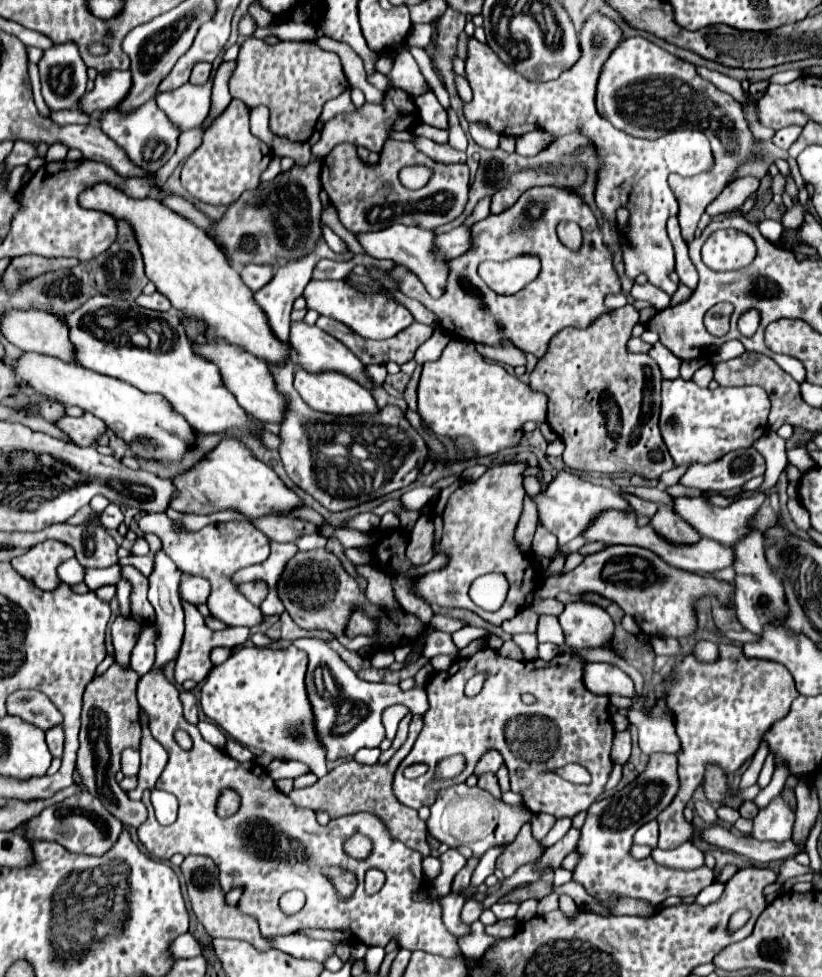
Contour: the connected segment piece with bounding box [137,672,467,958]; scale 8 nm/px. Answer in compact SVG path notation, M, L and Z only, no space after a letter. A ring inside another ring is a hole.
M147 672L141 678L139 688L137 688L137 700L139 700L141 710L145 710L145 714L149 716L149 730L151 730L153 738L169 754L169 762L167 762L163 774L159 776L155 788L171 792L179 800L179 816L177 816L175 824L161 826L157 822L155 814L153 814L153 806L151 806L151 800L149 800L151 790L145 790L143 804L147 806L148 818L137 828L137 834L139 834L139 842L147 848L147 852L151 856L155 856L159 860L169 860L173 854L179 852L183 856L205 854L205 856L213 858L213 862L219 866L221 888L225 892L229 892L231 888L243 886L243 896L239 900L239 908L241 908L241 912L257 918L257 922L261 926L261 934L265 934L265 936L289 934L289 932L299 930L299 928L331 928L331 930L333 928L343 928L343 930L349 928L353 932L353 936L359 942L363 942L365 946L385 946L393 936L399 936L399 946L407 948L411 952L413 950L423 950L423 952L429 952L429 954L439 954L443 958L463 956L456 937L447 931L441 921L442 908L439 906L439 898L451 892L451 880L453 880L453 876L467 862L459 850L449 848L441 856L441 874L433 882L425 884L429 888L429 896L423 902L413 902L413 892L419 890L419 888L423 888L421 856L417 852L413 852L411 848L407 848L405 844L393 840L389 836L389 830L383 826L383 820L379 820L379 816L373 816L369 812L359 812L359 814L349 814L349 816L335 818L327 826L321 826L315 820L315 812L313 810L297 808L291 802L289 796L281 794L275 788L275 782L269 778L269 774L265 772L263 766L259 768L257 764L251 764L251 762L237 762L229 754L225 754L223 750L219 750L219 748L211 746L209 742L205 742L203 736L199 734L197 726L189 724L183 718L183 706L179 702L179 690L165 678L163 672ZM179 728L185 730L185 732L189 732L189 736L193 738L193 748L189 752L181 750L179 744L173 738L173 732L179 730ZM225 788L235 790L239 794L239 798L241 798L241 804L239 804L239 810L233 816L219 818L217 812L215 812L215 806L217 806L217 800L221 796L221 790L225 790ZM355 832L361 832L361 834L369 836L371 842L373 842L373 852L363 862L355 860L355 858L349 858L343 852L343 842L351 834L355 834ZM323 866L341 866L343 870L349 870L349 872L353 872L357 876L359 886L357 886L355 894L347 902L339 900L335 896L335 892L333 892L331 882L325 880L325 876L321 876L321 868ZM369 868L377 868L377 870L381 870L387 876L387 882L383 884L383 888L377 894L373 894L373 896L365 894L365 890L363 890L363 878L365 878L365 872ZM295 888L303 890L307 894L307 904L295 916L285 916L279 910L279 898L281 898L283 892L295 890Z

